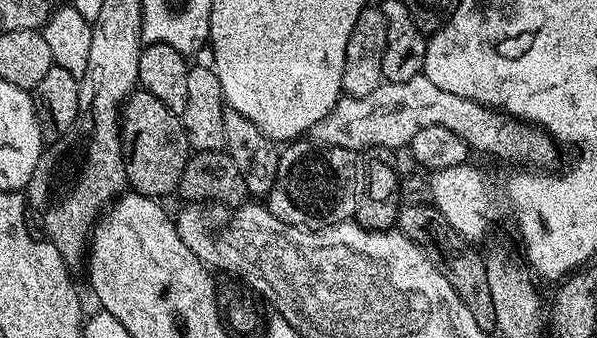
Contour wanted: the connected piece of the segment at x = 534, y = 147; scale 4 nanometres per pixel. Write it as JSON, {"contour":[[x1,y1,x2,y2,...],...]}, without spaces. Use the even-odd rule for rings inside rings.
{"contour":[[424,74,413,76,413,80,388,82,383,80,367,96,353,98,340,97,333,109,309,131,310,137,320,147,336,146,346,150,362,152,370,146,380,146,383,150,395,150,398,146,410,147,413,136,421,128,449,128,453,136,461,136,472,151,484,150,499,158,512,158,519,164,530,163,535,168,551,168,555,162,556,143,546,130,532,126,506,112,482,106,471,98,457,96,445,88,437,88,433,80]]}

